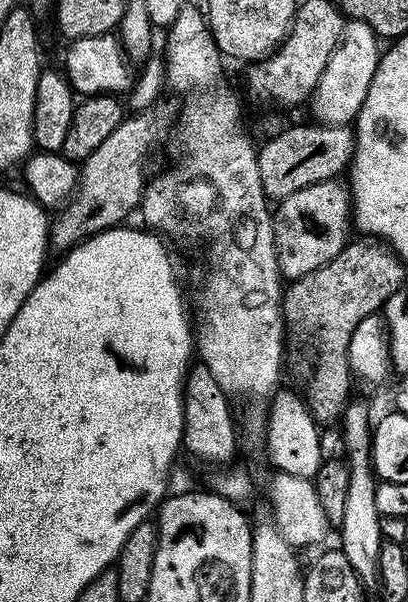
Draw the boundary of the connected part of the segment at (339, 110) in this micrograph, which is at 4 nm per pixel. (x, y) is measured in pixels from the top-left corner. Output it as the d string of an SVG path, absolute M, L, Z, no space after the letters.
M357 18L345 21L340 42L334 48L316 89L311 94L312 114L316 117L313 119L317 123L330 126L355 123L356 115L366 100L366 92L370 92L370 80L374 80L374 72L380 63L382 46L379 44L381 45L378 35L370 28L370 24Z

